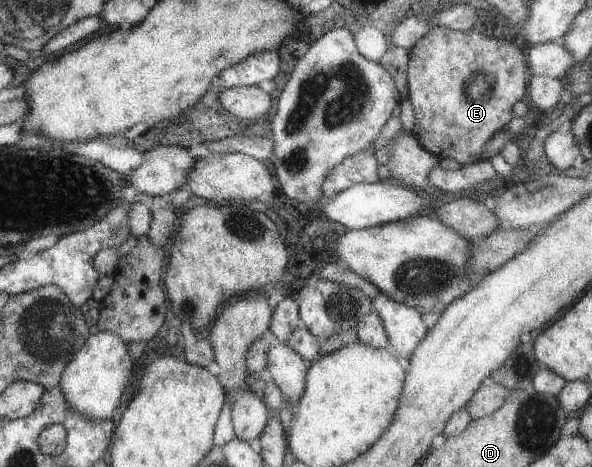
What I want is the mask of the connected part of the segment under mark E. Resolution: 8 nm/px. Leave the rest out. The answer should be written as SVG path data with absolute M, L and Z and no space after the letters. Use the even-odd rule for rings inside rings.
M433 26L409 49L406 67L406 99L411 103L415 116L412 133L419 145L437 159L451 158L460 166L479 160L487 140L511 119L513 103L525 100L531 73L523 51L508 33L502 39L496 39L481 35L473 29L461 31Z

